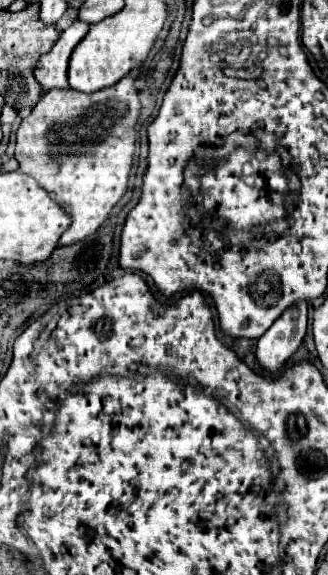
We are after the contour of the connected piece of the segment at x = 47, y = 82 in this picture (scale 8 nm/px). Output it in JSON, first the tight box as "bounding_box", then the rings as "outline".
{"bounding_box":[34,20,90,92],"outline":[[[80,20],[74,22],[70,28],[66,28],[60,34],[60,40],[52,46],[52,50],[40,56],[34,68],[34,76],[44,88],[44,92],[52,88],[70,88],[68,86],[70,54],[78,46],[78,42],[88,34],[88,30],[90,30],[90,24],[80,22]]]}

